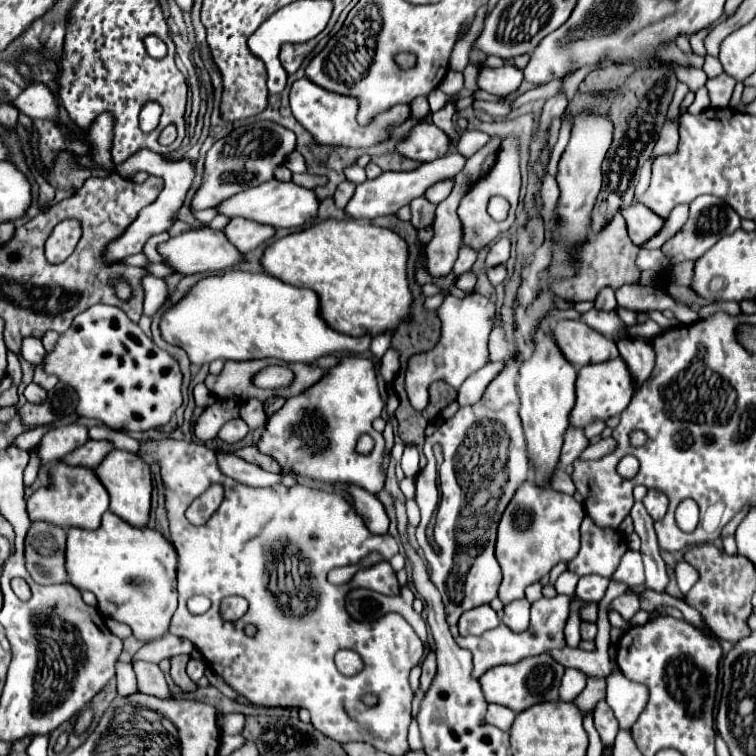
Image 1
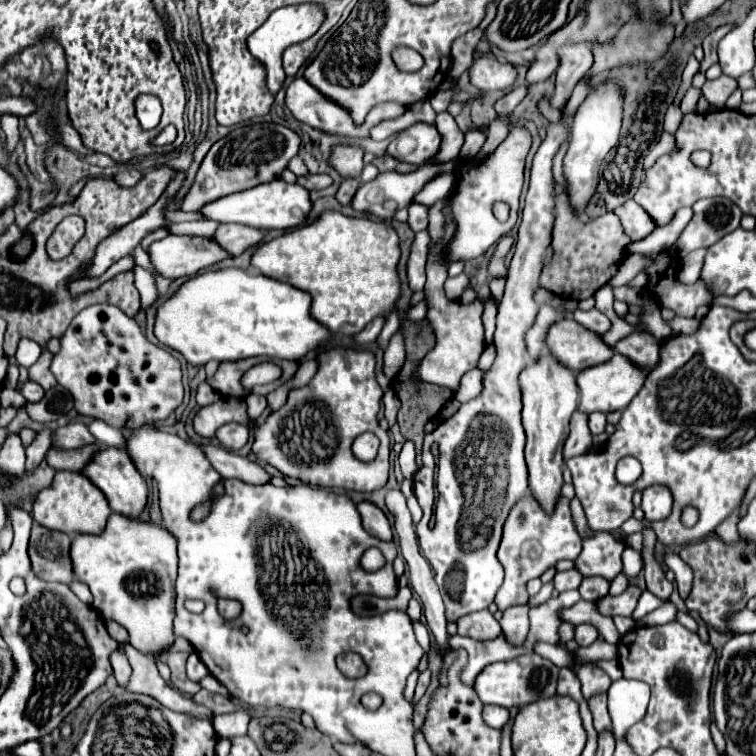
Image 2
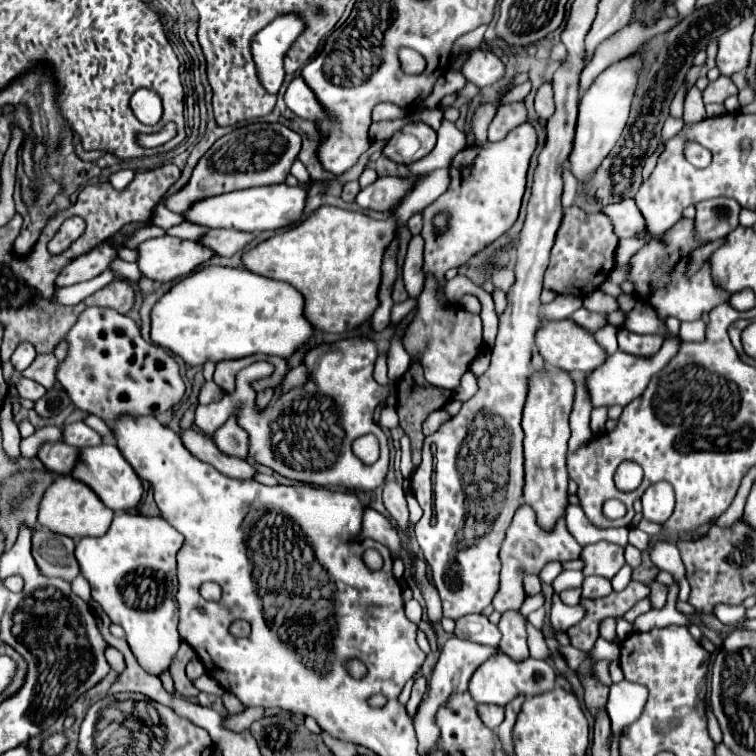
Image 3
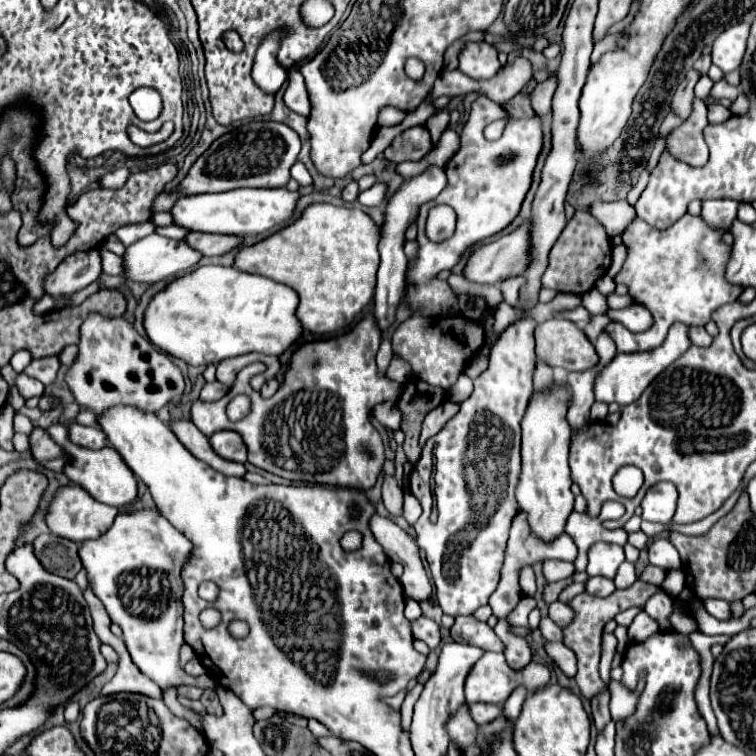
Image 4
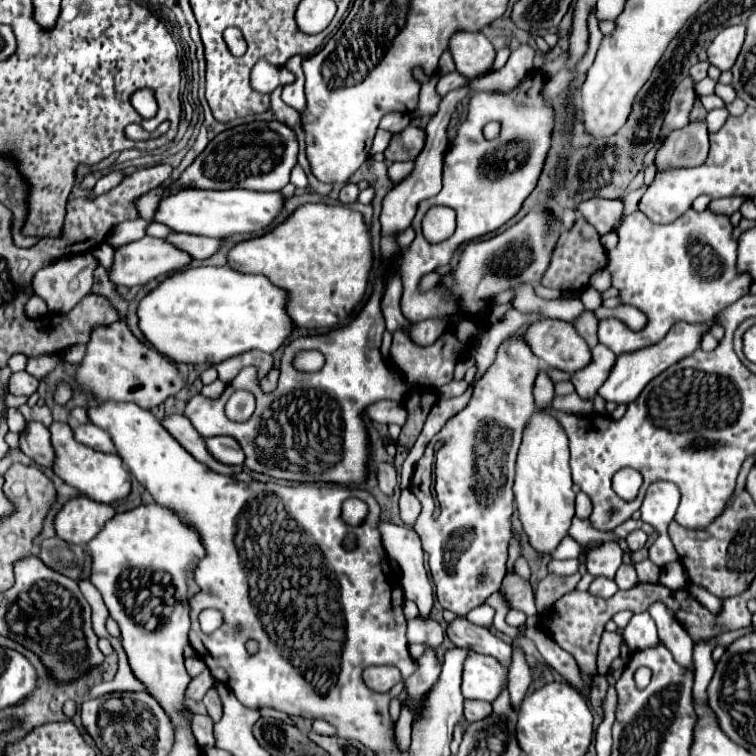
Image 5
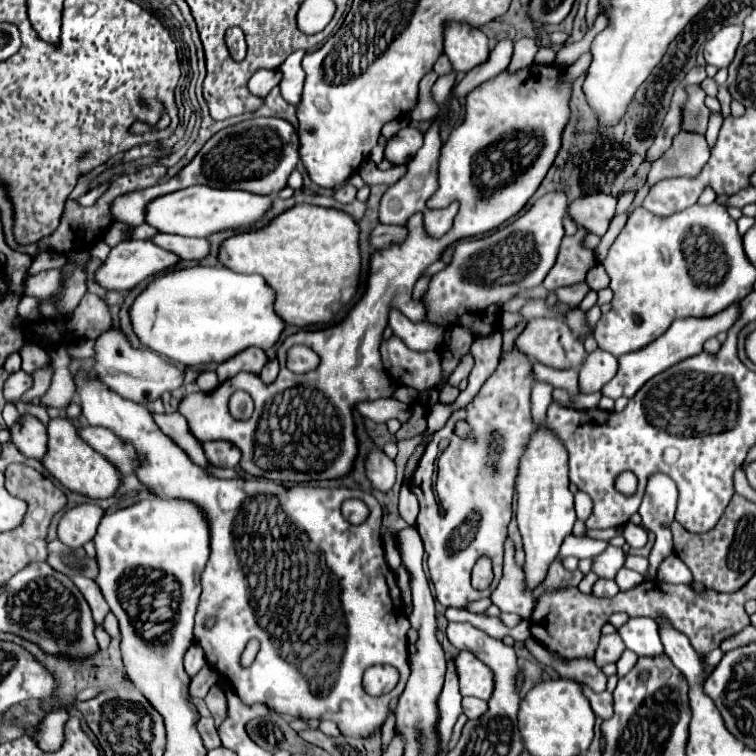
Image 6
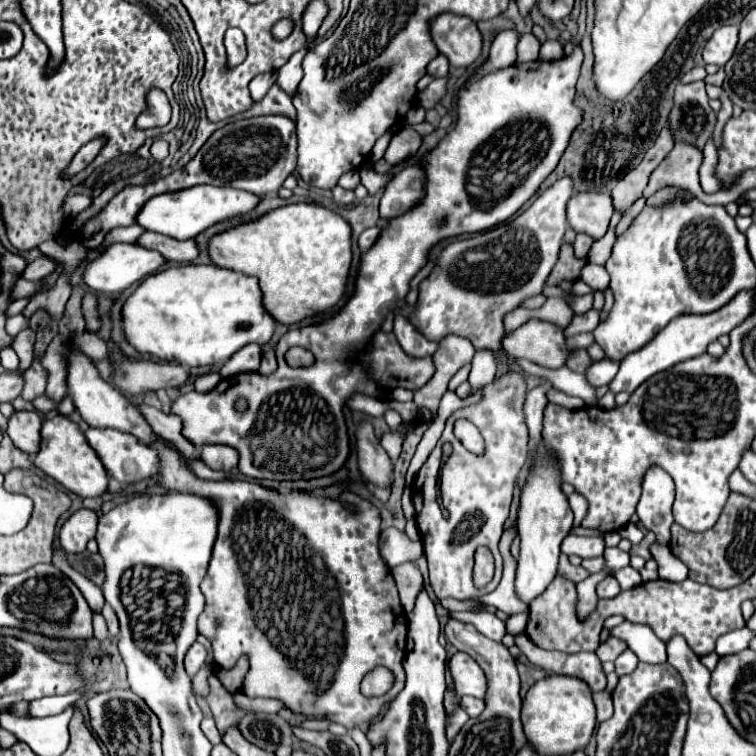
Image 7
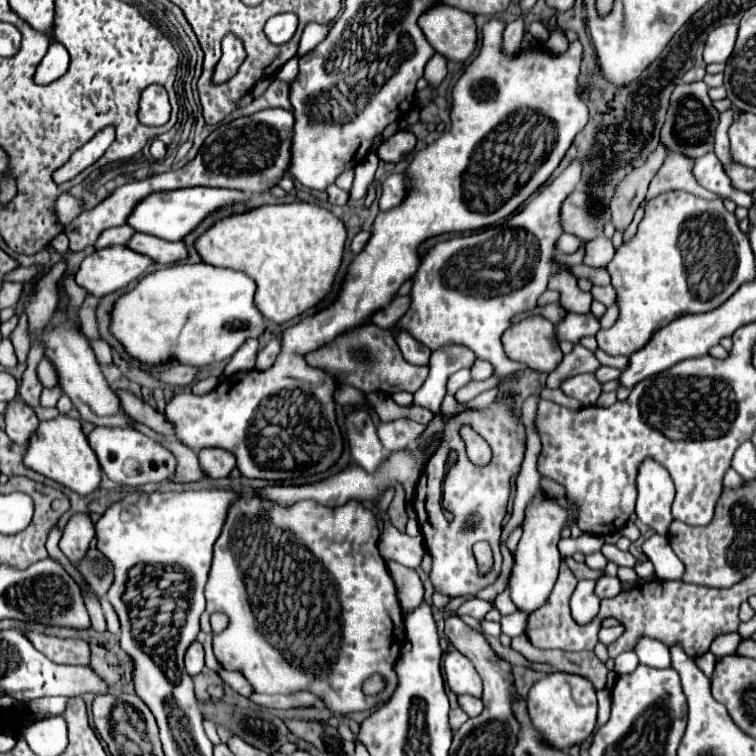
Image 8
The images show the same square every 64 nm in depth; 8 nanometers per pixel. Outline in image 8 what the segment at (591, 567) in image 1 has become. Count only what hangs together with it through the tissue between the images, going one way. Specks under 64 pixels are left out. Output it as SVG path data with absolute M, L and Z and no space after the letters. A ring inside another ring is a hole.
M610 544L602 546L602 554L610 562L614 562L616 566L630 566L630 568L634 568L634 564L636 564L636 558L630 552L622 552L622 550L618 550L616 546L610 546Z

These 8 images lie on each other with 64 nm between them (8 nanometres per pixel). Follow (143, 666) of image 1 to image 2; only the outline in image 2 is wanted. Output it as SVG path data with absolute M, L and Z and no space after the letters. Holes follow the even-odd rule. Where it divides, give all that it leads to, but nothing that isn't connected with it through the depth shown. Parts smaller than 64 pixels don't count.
M126 646L126 656L132 666L132 678L128 682L128 692L140 692L156 698L160 704L164 704L170 710L176 712L186 712L186 714L196 714L200 708L190 698L184 698L178 690L168 686L164 678L158 674L156 662L148 656L140 656L136 648Z

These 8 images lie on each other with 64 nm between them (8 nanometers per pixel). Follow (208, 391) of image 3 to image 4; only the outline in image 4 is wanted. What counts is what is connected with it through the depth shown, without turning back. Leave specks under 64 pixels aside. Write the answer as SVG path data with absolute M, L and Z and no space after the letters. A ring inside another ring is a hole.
M212 382L212 384L206 384L206 386L202 388L200 398L202 398L204 402L210 402L210 400L220 400L226 392L228 392L228 388L226 388L224 384L220 384L220 382Z

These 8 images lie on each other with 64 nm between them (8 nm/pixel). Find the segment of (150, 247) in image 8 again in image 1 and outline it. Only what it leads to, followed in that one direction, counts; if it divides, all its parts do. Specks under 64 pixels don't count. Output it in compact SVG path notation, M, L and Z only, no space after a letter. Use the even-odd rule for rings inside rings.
M232 218L224 228L224 234L240 252L250 252L270 240L276 234L276 228L270 228L268 224L256 224L254 220Z

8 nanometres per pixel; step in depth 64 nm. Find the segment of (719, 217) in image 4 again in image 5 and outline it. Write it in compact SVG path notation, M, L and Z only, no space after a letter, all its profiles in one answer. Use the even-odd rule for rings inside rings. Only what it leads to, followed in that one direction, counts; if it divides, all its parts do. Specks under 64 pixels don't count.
M720 198L720 200L712 200L708 204L708 210L710 212L716 212L716 214L724 214L724 216L732 216L744 202L746 198Z

